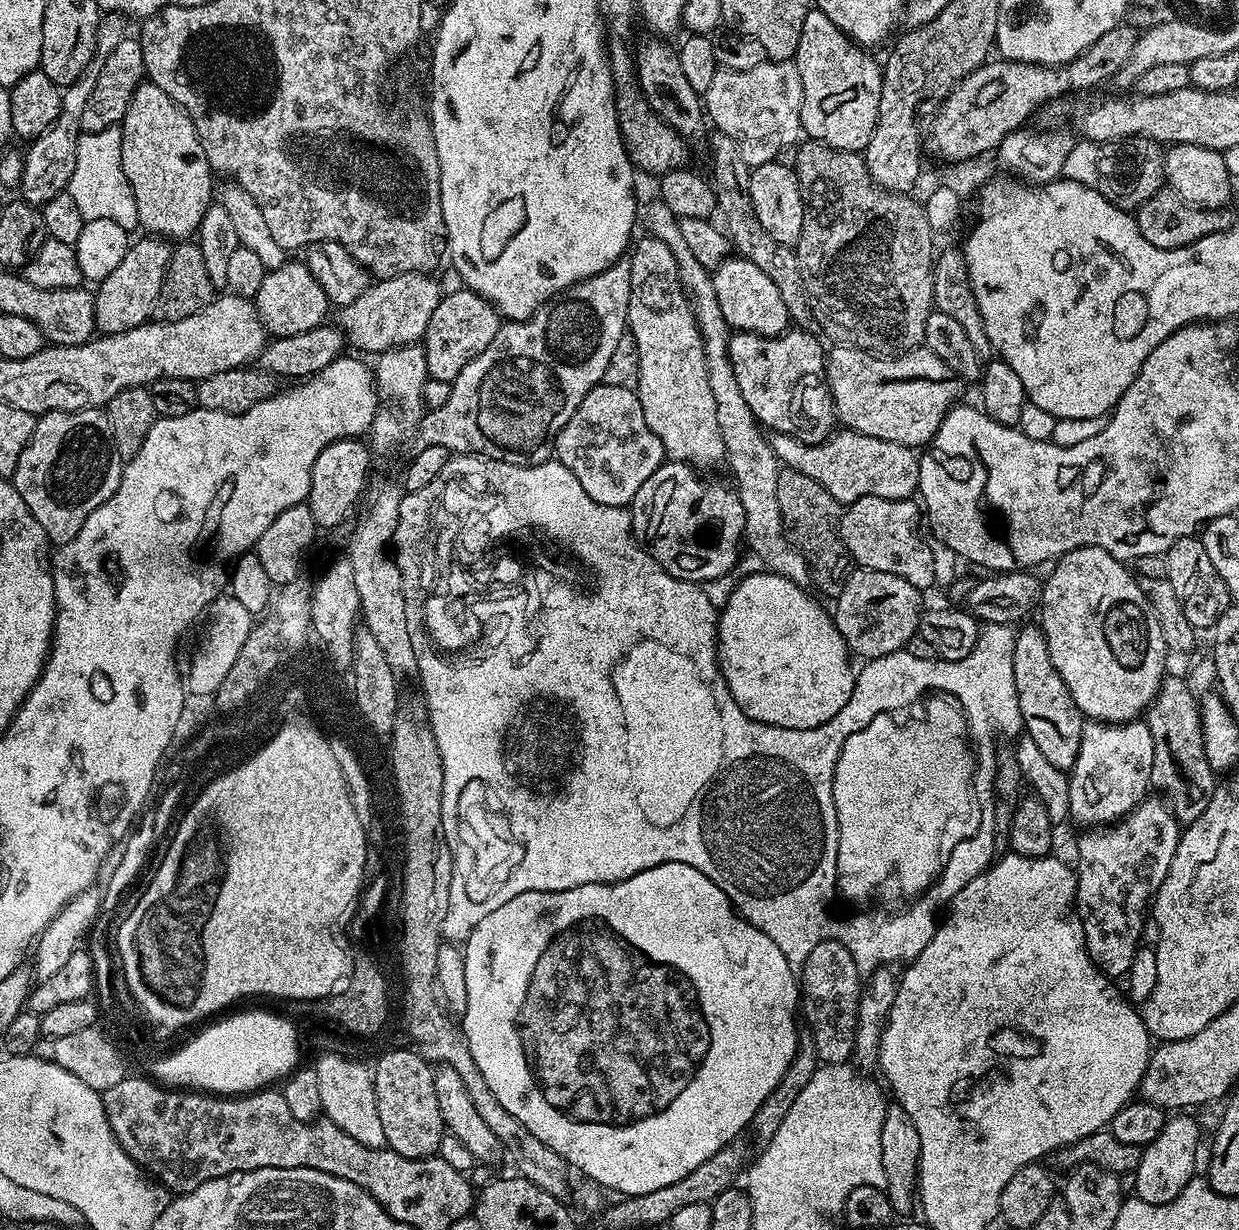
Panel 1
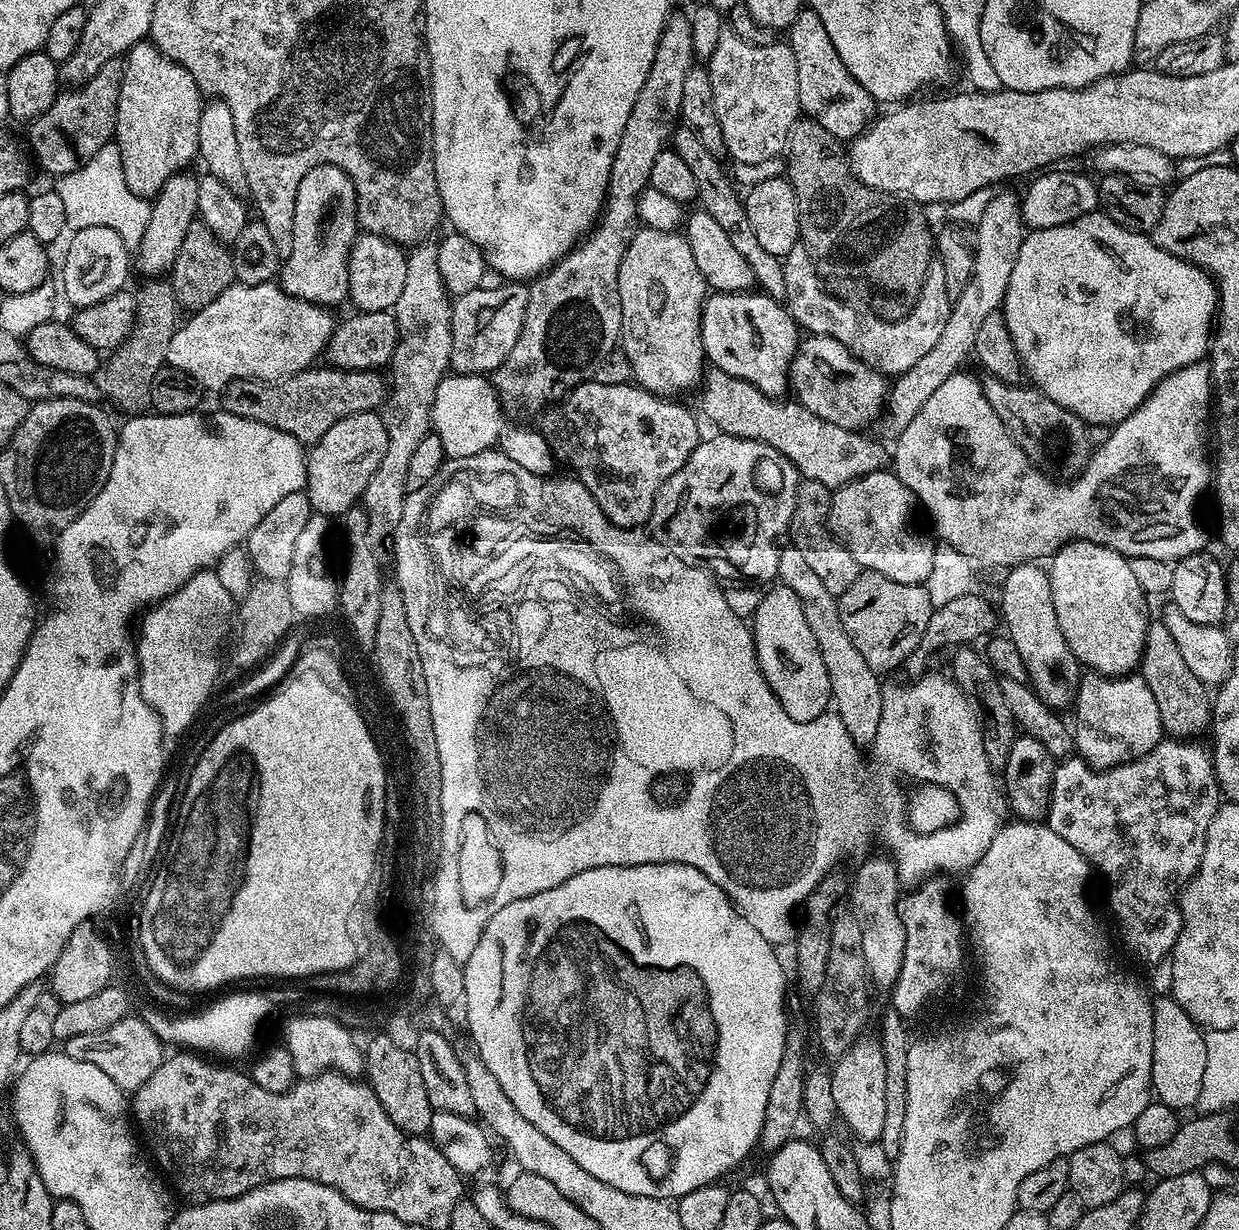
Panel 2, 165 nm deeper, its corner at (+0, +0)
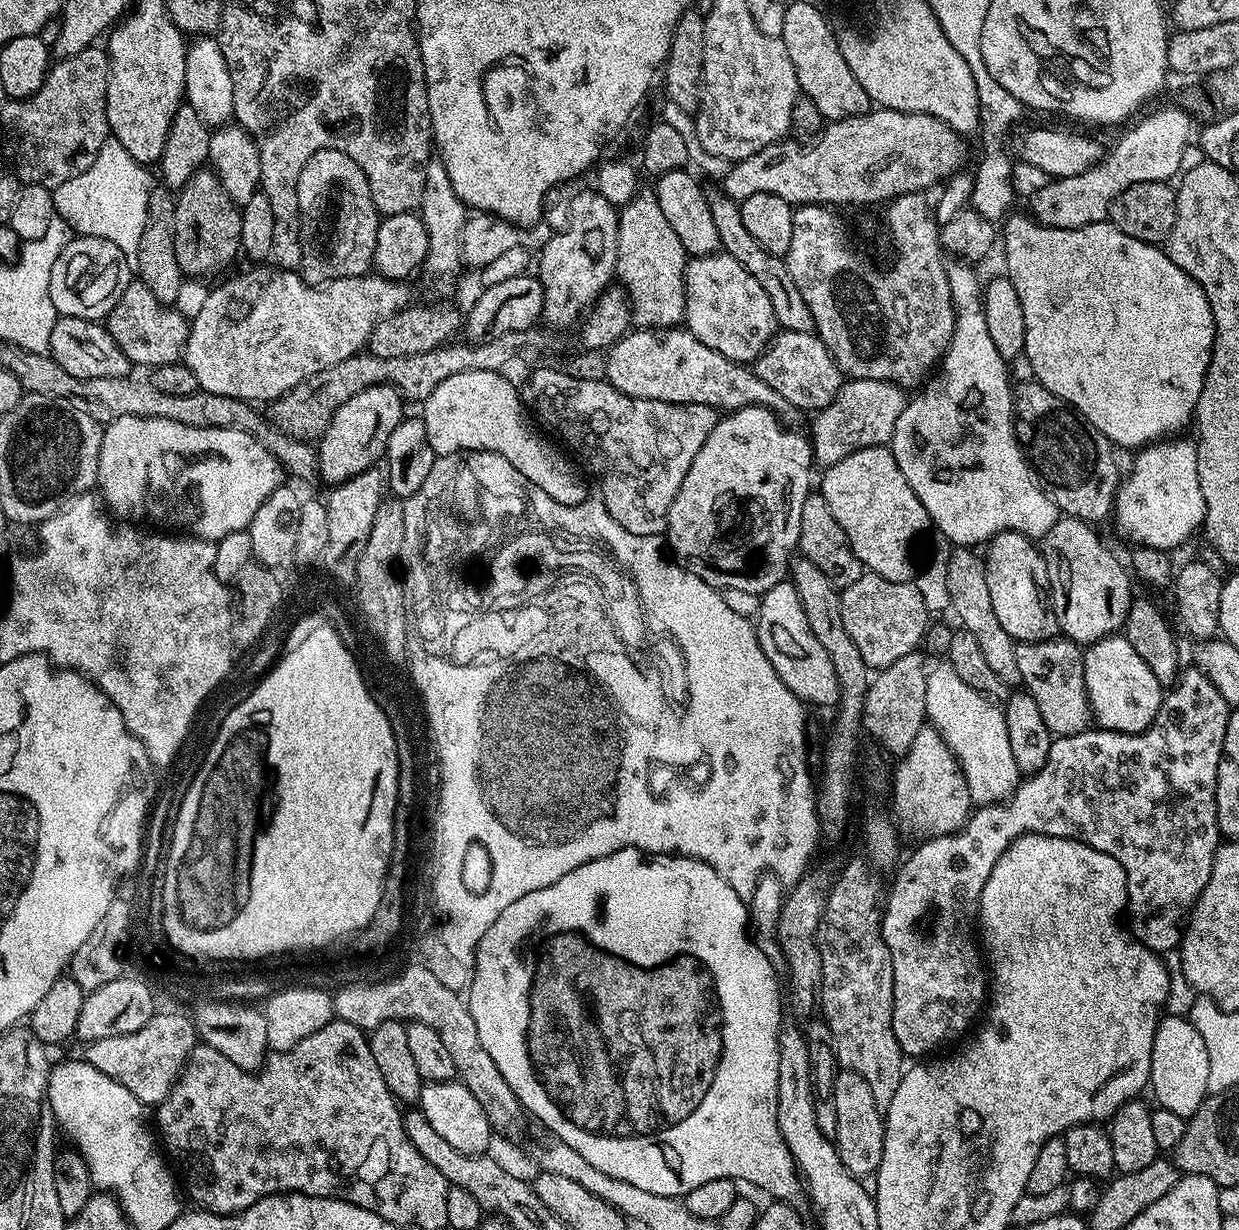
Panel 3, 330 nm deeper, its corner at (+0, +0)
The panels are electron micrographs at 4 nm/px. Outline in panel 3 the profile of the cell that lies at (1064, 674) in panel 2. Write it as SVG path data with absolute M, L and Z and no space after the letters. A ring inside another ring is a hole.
M999 532L997 536L987 541L988 556L984 560L986 586L990 586L990 603L994 606L994 615L998 623L1006 629L1013 640L1051 640L1061 635L1060 623L1054 614L1052 605L1052 591L1050 590L1050 574L1046 570L1043 551L1036 548L1029 537L1020 532Z

